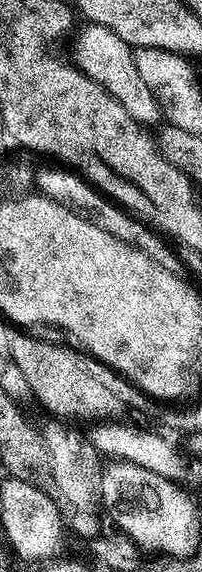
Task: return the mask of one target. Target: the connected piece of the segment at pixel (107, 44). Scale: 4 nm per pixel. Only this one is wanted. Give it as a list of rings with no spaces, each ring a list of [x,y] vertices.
[[[85,23],[82,26],[81,30],[80,28],[76,30],[77,38],[73,41],[72,64],[84,70],[91,79],[99,82],[111,96],[117,97],[119,103],[127,107],[127,111],[136,121],[140,121],[146,127],[153,127],[157,120],[162,120],[161,105],[155,99],[155,95],[151,95],[151,91],[140,78],[138,69],[135,68],[134,46],[119,39],[115,31],[102,25]]]

